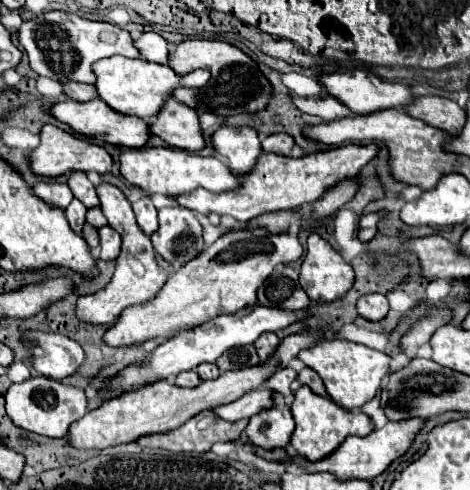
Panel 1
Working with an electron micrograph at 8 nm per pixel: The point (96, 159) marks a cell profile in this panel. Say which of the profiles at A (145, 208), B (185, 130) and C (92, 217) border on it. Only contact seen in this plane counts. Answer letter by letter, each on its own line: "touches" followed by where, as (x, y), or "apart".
A: apart
B: apart
C: apart

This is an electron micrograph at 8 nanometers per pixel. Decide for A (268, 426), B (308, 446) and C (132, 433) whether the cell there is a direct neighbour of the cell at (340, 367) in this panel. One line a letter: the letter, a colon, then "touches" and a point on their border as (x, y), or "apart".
A: apart
B: touches (342, 405)
C: touches (312, 347)

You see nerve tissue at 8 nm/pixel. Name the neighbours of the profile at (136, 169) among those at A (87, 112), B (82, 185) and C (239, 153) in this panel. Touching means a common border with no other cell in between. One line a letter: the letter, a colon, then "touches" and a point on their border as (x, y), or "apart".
A: touches (135, 148)
B: apart
C: touches (232, 171)

